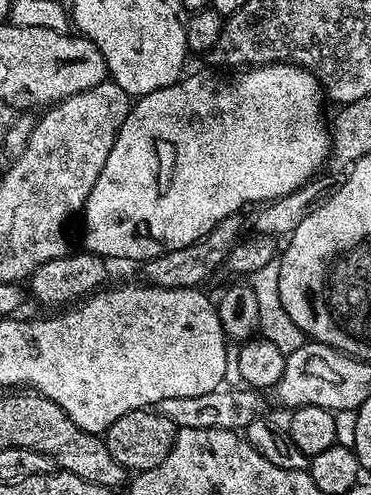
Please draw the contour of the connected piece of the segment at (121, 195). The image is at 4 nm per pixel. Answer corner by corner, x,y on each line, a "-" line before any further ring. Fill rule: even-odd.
268,63
264,67
252,67
241,72
239,79
217,79
214,75
190,75
179,78
178,82
164,89
156,89
152,93
141,96
131,106
128,117
112,145
112,153
108,153
108,161
104,161
104,169
100,169
100,177
96,177
96,185
92,185
92,193
88,193
88,201
84,208
86,215
85,250
107,261
113,259
142,259
149,261
168,253
172,249
184,249
184,245
192,245
202,239
209,231
214,230
224,217
239,214
249,203
265,205
271,200
284,197
294,190
300,189
323,170
322,162
332,155
332,131
322,120
322,103
324,92
311,71
305,71
295,63

